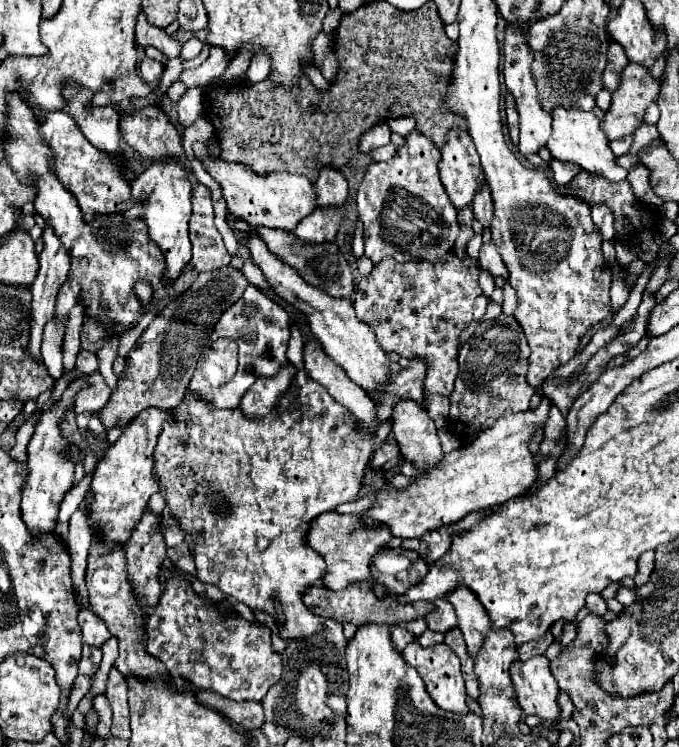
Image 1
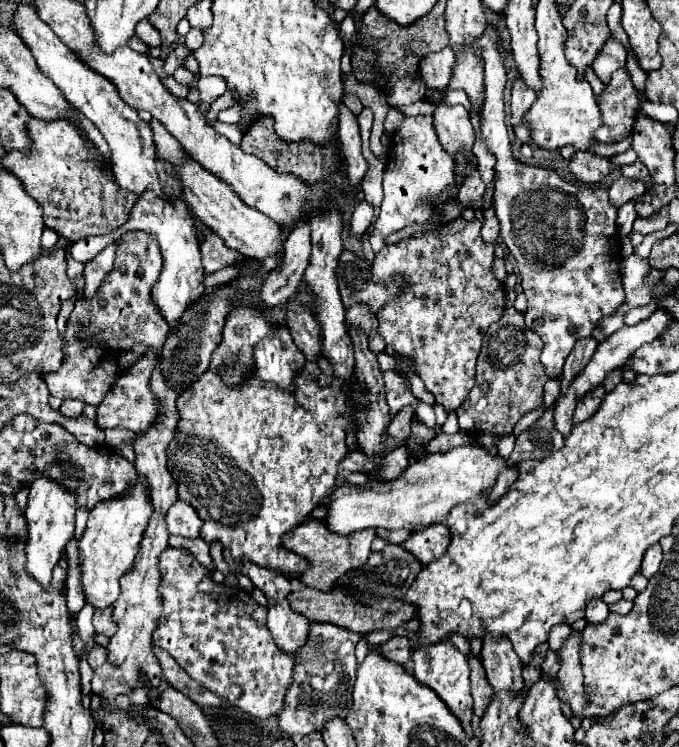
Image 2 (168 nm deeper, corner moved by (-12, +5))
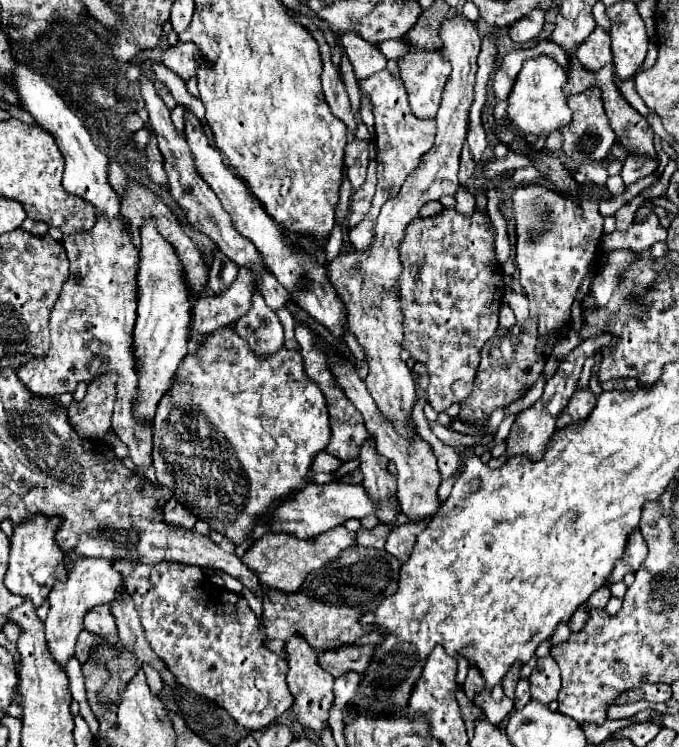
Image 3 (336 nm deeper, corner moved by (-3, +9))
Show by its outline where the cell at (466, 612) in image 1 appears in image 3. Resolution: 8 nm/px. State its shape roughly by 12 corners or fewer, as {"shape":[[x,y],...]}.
{"shape":[[501,685],[483,689],[473,701],[499,725],[513,711]]}

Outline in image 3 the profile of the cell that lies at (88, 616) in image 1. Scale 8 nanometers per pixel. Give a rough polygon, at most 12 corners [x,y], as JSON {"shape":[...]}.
{"shape":[[95,607],[85,629],[95,635],[117,631],[109,607]]}

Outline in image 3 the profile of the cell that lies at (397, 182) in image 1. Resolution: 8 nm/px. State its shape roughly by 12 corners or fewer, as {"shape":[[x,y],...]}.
{"shape":[[387,69],[359,81],[371,95],[377,191],[349,231],[357,251],[373,241],[379,207],[433,147],[435,121],[415,119]]}

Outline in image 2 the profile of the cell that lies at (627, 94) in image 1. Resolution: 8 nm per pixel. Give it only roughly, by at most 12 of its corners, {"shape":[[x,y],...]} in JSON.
{"shape":[[630,73],[612,75],[596,97],[604,127],[598,143],[618,143],[632,133],[640,109]]}

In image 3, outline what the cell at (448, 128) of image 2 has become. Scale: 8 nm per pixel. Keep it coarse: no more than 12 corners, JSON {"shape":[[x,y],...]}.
{"shape":[[411,47],[399,69],[413,115],[435,119],[451,65]]}

